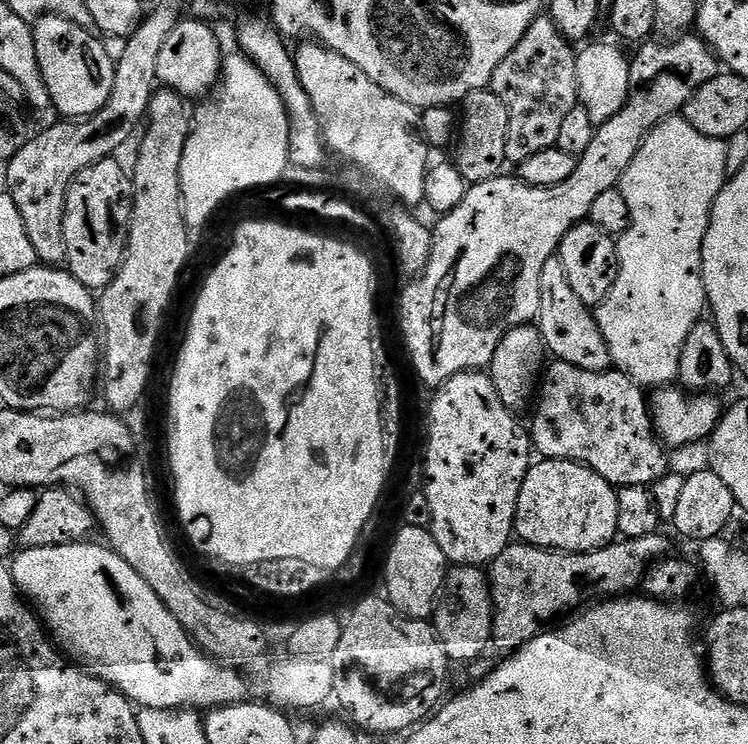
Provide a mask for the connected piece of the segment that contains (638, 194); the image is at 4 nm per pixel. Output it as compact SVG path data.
M683 115L671 116L669 120L663 120L649 136L642 142L638 154L634 154L634 162L626 166L626 174L622 174L618 185L622 198L626 198L626 206L630 206L630 226L618 237L616 249L618 250L618 278L611 288L610 294L594 310L598 330L602 330L602 338L606 338L606 346L610 350L612 368L615 371L626 374L636 384L648 390L655 390L661 386L668 386L679 377L680 363L682 362L682 346L686 346L686 338L690 330L694 330L696 324L701 323L703 314L706 312L708 295L704 289L704 275L702 274L702 246L706 238L706 230L710 226L712 207L718 198L718 194L726 181L729 179L726 174L726 143L723 140L706 138L706 134L698 134L690 122L684 120Z

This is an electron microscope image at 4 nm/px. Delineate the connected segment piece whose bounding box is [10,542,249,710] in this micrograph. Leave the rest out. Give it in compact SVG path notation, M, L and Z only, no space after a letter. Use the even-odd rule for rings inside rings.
M92 543L26 548L17 551L16 561L11 561L12 577L17 588L30 601L31 607L42 614L51 639L70 654L73 661L123 692L133 705L140 708L211 710L245 703L249 696L248 684L240 677L243 675L237 669L221 666L208 653L200 651L178 618L166 610L162 598L146 586L130 562L123 560L111 547Z

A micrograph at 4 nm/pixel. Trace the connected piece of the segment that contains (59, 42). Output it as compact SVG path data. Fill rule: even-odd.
M58 15L40 17L33 25L33 32L35 34L35 54L38 56L39 69L42 70L47 92L51 96L52 108L55 111L58 110L62 114L61 117L67 119L84 119L97 113L110 98L116 73L115 59L113 55L110 56L102 44L104 42L89 29Z

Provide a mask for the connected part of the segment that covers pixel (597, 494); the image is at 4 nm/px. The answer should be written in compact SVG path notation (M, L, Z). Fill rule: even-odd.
M541 459L539 463L533 463L529 467L526 478L522 482L522 490L518 494L518 506L516 507L515 535L525 544L529 544L535 548L549 548L552 552L593 552L613 543L618 536L618 498L616 497L617 489L614 485L606 482L606 478L602 478L602 474L590 470L584 464L576 464L573 460Z

